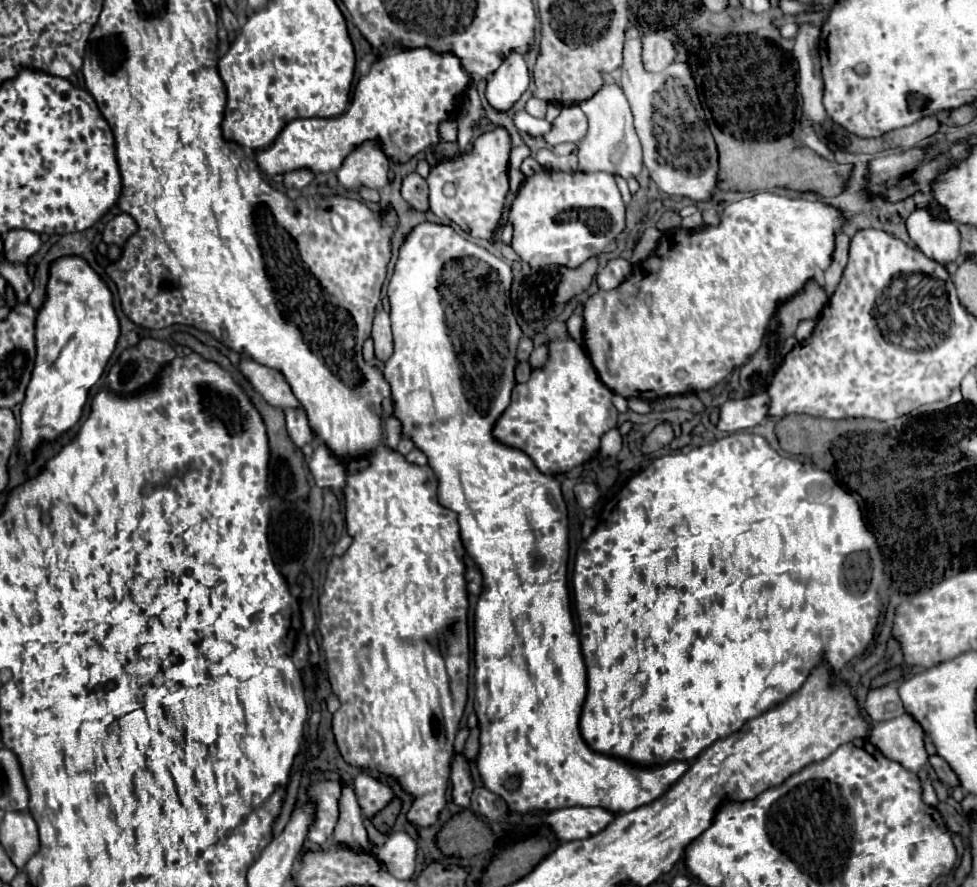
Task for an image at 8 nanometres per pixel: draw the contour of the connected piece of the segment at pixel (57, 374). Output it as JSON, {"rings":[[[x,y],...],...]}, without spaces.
{"rings":[[[65,256],[51,264],[47,284],[47,300],[37,312],[37,360],[31,382],[21,406],[21,456],[27,464],[33,462],[35,450],[45,442],[55,442],[63,432],[73,428],[83,414],[91,386],[103,376],[103,370],[115,350],[119,338],[119,320],[113,310],[113,298],[107,284],[77,256]]]}

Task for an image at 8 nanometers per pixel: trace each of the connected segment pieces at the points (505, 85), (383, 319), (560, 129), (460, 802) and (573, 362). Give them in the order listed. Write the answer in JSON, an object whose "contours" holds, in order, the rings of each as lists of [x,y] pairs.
{"contours":[[[[511,50],[487,82],[487,100],[495,110],[509,110],[527,90],[529,72],[521,52]]],[[[379,310],[373,320],[373,342],[375,342],[375,356],[387,362],[393,354],[393,334],[391,334],[391,318],[385,310]]],[[[579,105],[562,107],[559,118],[553,122],[553,130],[545,134],[545,142],[549,146],[564,142],[579,143],[587,130],[588,121]]],[[[457,756],[457,758],[453,760],[451,784],[453,784],[453,790],[451,790],[453,804],[467,808],[467,806],[471,804],[471,802],[469,802],[469,796],[471,796],[471,790],[473,790],[473,782],[471,782],[469,768],[467,768],[467,762],[465,762],[463,756]]],[[[553,340],[547,346],[549,346],[547,362],[541,368],[533,370],[531,378],[525,384],[517,384],[513,388],[511,404],[497,420],[493,436],[507,446],[523,450],[543,474],[565,474],[575,466],[585,464],[587,460],[593,458],[593,454],[597,454],[603,434],[609,432],[611,428],[617,428],[619,412],[611,404],[613,392],[599,380],[585,350],[577,342]]]]}

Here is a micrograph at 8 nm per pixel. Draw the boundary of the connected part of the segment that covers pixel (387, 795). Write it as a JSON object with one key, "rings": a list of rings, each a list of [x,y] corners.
{"rings":[[[363,772],[355,778],[355,794],[365,816],[377,814],[393,798],[393,790],[387,784]]]}

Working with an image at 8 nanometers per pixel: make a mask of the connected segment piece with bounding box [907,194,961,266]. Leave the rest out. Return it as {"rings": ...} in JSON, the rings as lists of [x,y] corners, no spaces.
{"rings":[[[915,194],[917,210],[907,218],[907,230],[915,246],[931,260],[949,264],[959,256],[959,230],[953,222],[937,220],[929,212],[929,198]]]}

